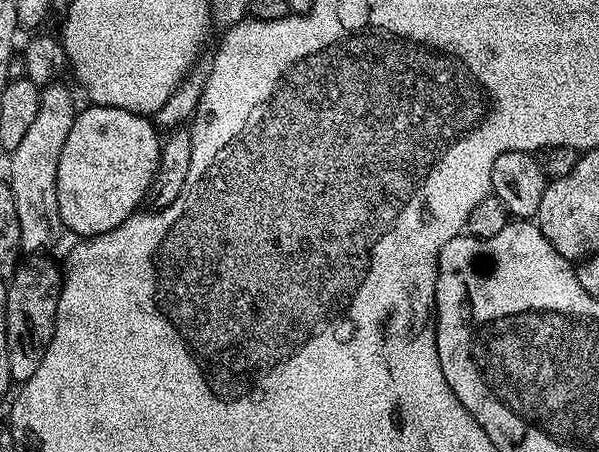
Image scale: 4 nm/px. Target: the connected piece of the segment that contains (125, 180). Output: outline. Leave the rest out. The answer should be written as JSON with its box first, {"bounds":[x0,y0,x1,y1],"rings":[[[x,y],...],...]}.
{"bounds":[57,106,162,238],"rings":[[[88,106],[78,111],[75,122],[71,126],[71,134],[67,134],[67,142],[63,142],[63,152],[59,154],[59,170],[57,171],[57,197],[59,198],[59,214],[61,223],[66,229],[78,232],[78,237],[92,238],[110,232],[112,228],[120,228],[125,220],[149,195],[153,177],[161,161],[162,137],[157,137],[148,115],[140,112],[128,112],[122,108],[103,108]]]}

